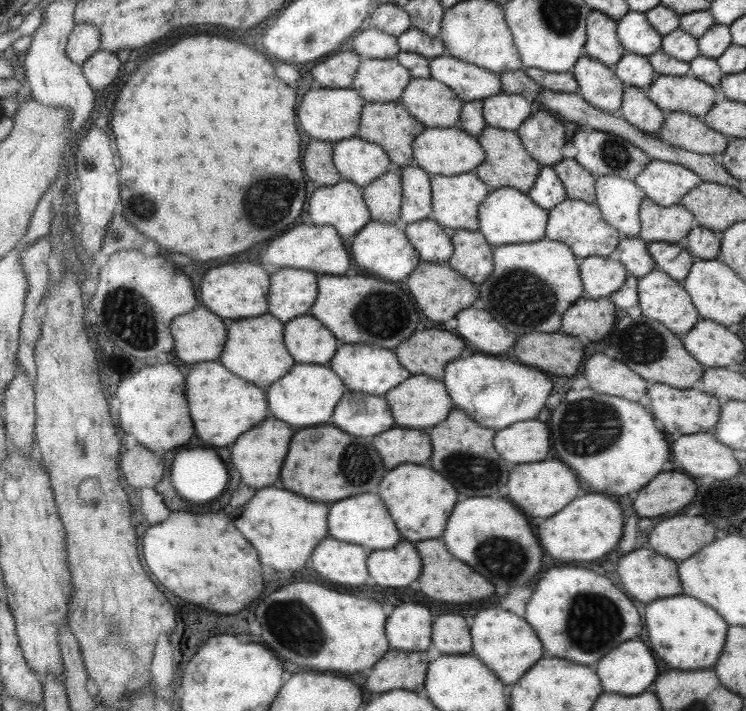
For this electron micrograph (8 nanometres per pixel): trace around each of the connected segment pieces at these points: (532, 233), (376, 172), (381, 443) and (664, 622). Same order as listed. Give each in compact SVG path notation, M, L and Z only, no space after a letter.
M508 186L492 189L477 206L478 230L485 241L496 247L504 244L537 242L545 238L548 210L533 203L524 192Z
M358 136L333 143L332 161L341 179L360 187L393 167L381 146Z
M393 426L373 438L373 448L379 452L387 470L403 462L425 464L433 448L425 430L407 430L405 427Z
M683 594L671 598L657 598L655 602L649 602L645 606L643 618L651 650L671 668L679 670L709 668L721 654L727 624L719 618L719 614L713 608L705 606L695 598Z

